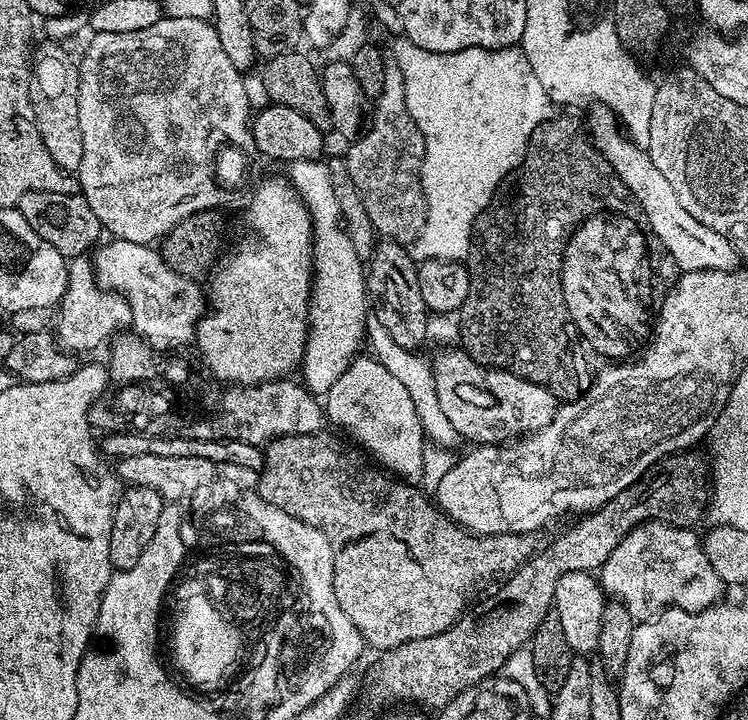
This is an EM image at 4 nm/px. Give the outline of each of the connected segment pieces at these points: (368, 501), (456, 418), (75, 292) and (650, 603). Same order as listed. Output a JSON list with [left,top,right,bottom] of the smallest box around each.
[[259,430,540,649],[431,346,557,444],[54,255,132,354],[598,524,726,622]]

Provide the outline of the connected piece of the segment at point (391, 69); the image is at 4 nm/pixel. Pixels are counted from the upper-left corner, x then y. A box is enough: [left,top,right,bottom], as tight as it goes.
[344,65,424,244]

